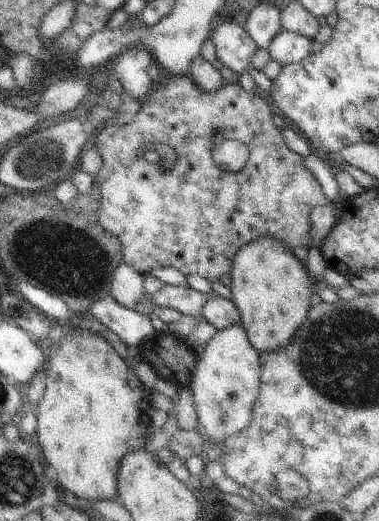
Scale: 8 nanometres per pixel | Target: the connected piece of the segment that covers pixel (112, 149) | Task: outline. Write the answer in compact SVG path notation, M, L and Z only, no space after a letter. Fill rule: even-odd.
M175 75L164 87L156 87L147 98L145 98L140 108L133 118L133 121L127 126L119 124L107 124L106 127L92 135L92 141L98 148L102 156L102 165L94 177L94 182L99 187L100 209L98 210L98 221L100 225L107 229L107 232L114 234L120 242L122 262L134 268L139 274L153 275L158 268L176 268L185 276L188 274L199 274L207 278L212 283L219 280L223 274L231 273L233 268L234 256L237 251L248 242L256 241L258 236L270 234L282 240L289 249L293 250L297 246L306 246L310 248L310 224L309 213L313 208L319 205L333 204L321 189L321 184L304 167L304 158L293 152L286 144L282 132L273 123L273 111L266 100L259 96L259 93L253 89L245 91L238 83L224 84L217 92L208 93L203 91L198 84L195 84L189 75ZM223 140L238 140L247 145L250 150L248 161L245 168L236 173L219 170L212 159L212 150Z

